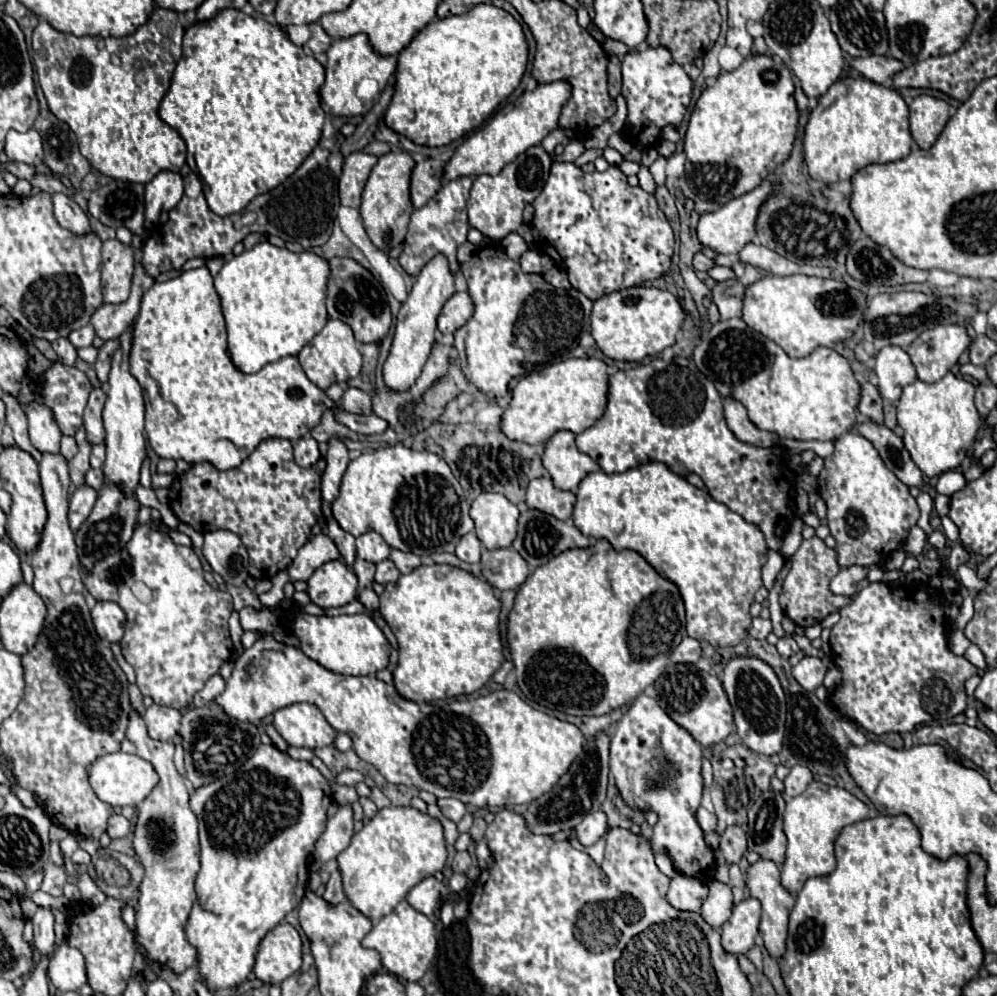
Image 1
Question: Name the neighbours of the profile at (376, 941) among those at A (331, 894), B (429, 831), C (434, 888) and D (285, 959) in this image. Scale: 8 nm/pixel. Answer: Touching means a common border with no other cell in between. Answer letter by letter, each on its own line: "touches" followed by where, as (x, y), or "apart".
A: apart
B: touches (390, 912)
C: touches (418, 911)
D: apart

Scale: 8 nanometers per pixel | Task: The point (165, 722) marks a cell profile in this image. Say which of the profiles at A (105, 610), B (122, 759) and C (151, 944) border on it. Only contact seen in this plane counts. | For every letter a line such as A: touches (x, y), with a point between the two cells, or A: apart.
A: apart
B: apart
C: touches (149, 735)

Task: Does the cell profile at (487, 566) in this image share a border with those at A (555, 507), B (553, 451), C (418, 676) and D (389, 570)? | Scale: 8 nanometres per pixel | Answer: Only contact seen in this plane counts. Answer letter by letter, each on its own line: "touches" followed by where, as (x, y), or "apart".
A: apart
B: apart
C: touches (486, 583)
D: apart

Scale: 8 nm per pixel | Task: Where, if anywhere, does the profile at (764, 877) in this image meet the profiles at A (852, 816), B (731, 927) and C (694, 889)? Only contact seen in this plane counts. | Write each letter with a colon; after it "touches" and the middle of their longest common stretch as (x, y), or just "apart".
A: touches (782, 884)
B: touches (761, 912)
C: apart

